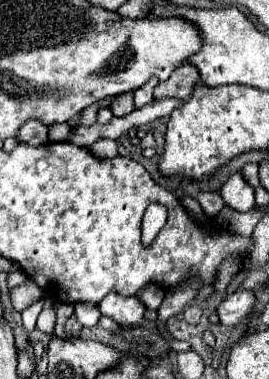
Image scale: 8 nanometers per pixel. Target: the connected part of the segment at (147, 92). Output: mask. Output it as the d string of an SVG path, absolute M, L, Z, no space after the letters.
M151 78L145 86L141 86L139 90L133 92L133 104L135 108L143 108L145 104L153 102L153 88L157 86L157 78Z

